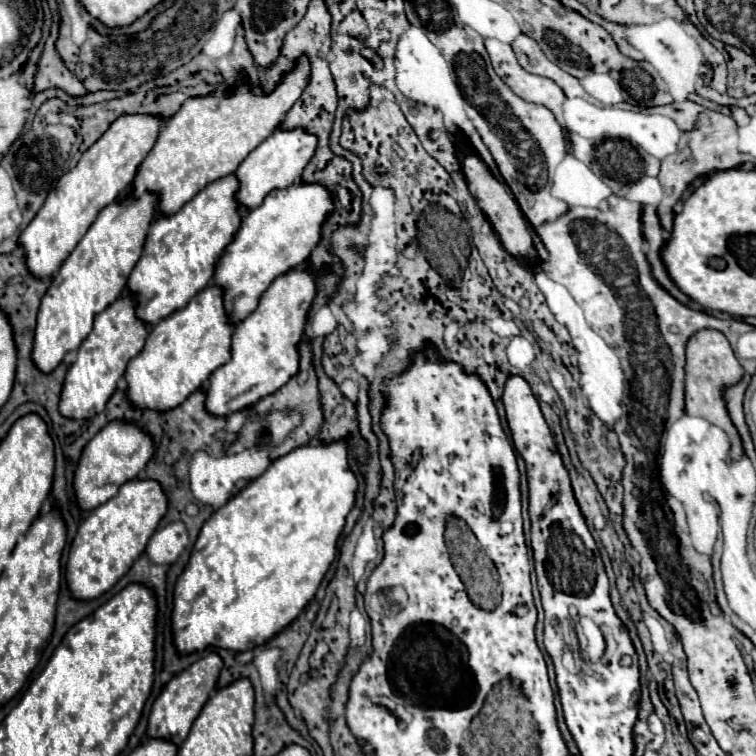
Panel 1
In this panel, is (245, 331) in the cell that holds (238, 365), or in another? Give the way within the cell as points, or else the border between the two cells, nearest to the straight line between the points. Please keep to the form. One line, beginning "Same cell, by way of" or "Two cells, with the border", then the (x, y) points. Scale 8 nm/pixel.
Same cell, by way of (240, 348)

